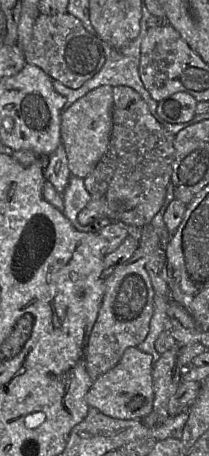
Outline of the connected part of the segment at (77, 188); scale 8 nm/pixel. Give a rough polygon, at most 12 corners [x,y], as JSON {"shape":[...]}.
{"shape":[[71,174],[62,194],[63,214],[79,231],[99,231],[111,219],[99,218],[93,223],[78,223],[79,212],[91,196],[82,178]]}

